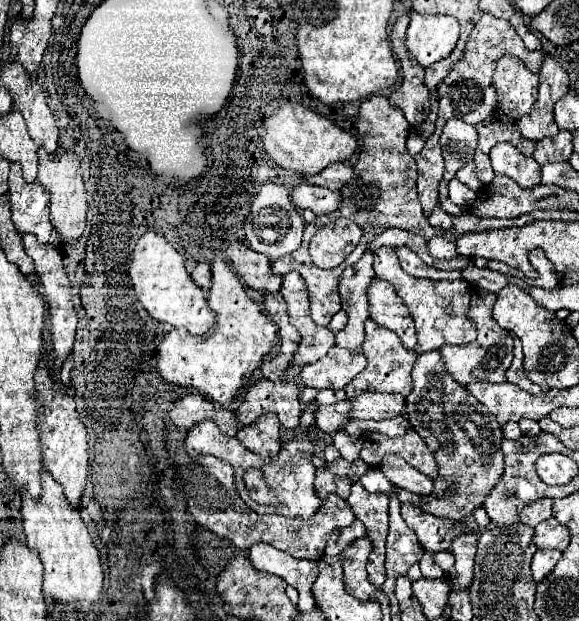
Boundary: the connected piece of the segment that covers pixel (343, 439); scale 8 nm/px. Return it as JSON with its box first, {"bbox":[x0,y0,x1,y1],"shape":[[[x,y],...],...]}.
{"bbox":[333,432,361,462],"shape":[[[337,432],[333,436],[333,446],[341,452],[341,456],[349,462],[357,460],[359,458],[359,450],[361,450],[361,440],[359,438],[353,438],[345,432]]]}

